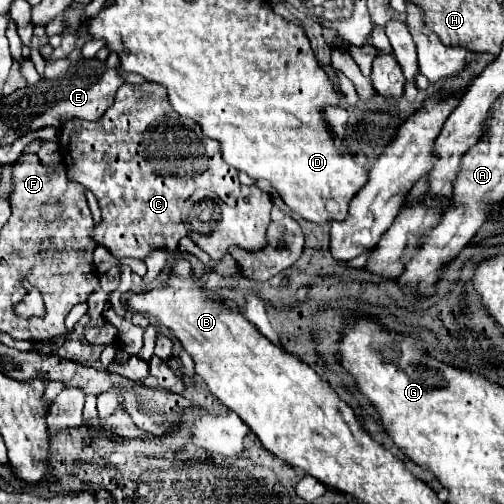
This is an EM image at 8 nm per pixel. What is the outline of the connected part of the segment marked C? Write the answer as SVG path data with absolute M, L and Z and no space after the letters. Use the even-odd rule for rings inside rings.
M150 82L122 84L114 98L114 106L110 106L106 114L102 114L102 120L86 122L86 120L74 118L60 128L60 154L68 168L68 178L90 188L94 196L98 198L98 204L102 210L102 222L94 228L92 238L98 244L104 244L120 260L122 258L144 260L154 250L176 252L180 238L188 234L180 218L180 210L184 202L192 196L194 190L212 190L228 206L234 206L240 194L241 184L238 182L238 170L234 170L222 160L218 142L206 138L202 130L198 128L198 124L196 128L188 128L184 120L166 122L168 118L178 119L179 117L166 99L164 86Z

